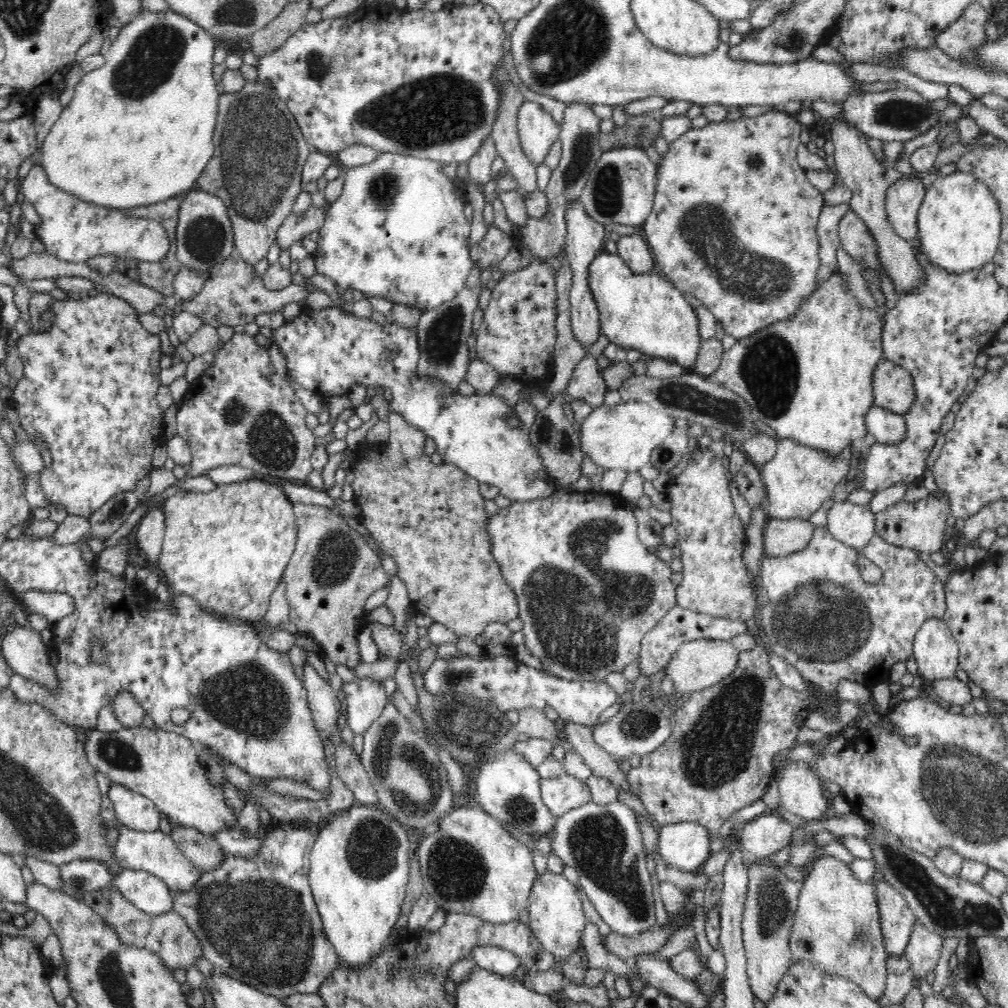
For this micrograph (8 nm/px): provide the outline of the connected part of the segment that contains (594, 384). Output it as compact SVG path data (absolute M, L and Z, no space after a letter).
M587 355L578 362L569 380L567 396L572 400L582 400L592 407L600 406L607 391L602 379L602 367L596 357Z

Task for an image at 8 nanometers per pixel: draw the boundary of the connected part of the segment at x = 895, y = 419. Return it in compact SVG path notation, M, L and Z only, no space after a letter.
M872 406L866 414L867 432L882 444L899 443L906 436L906 422L903 416L882 409L880 406Z

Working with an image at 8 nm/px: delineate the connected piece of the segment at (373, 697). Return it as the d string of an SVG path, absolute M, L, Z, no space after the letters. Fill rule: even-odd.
M369 677L343 682L341 697L347 702L347 725L354 734L364 734L390 702L382 681Z

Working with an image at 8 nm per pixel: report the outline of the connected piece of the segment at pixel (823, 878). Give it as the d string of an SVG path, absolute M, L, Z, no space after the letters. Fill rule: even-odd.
M824 854L810 864L806 873L794 926L790 930L793 960L808 961L828 975L846 977L878 1002L885 992L889 972L874 879L859 880L849 863Z

